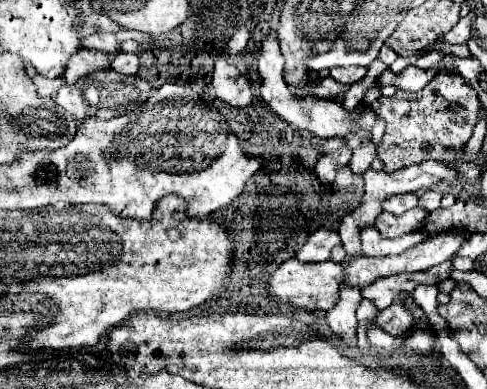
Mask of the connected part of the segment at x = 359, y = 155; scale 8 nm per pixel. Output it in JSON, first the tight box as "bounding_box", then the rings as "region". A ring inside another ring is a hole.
{"bounding_box":[349,146,375,174],"region":[[[375,146],[357,148],[349,160],[349,168],[353,174],[365,174],[371,168],[371,162],[375,158]]]}

